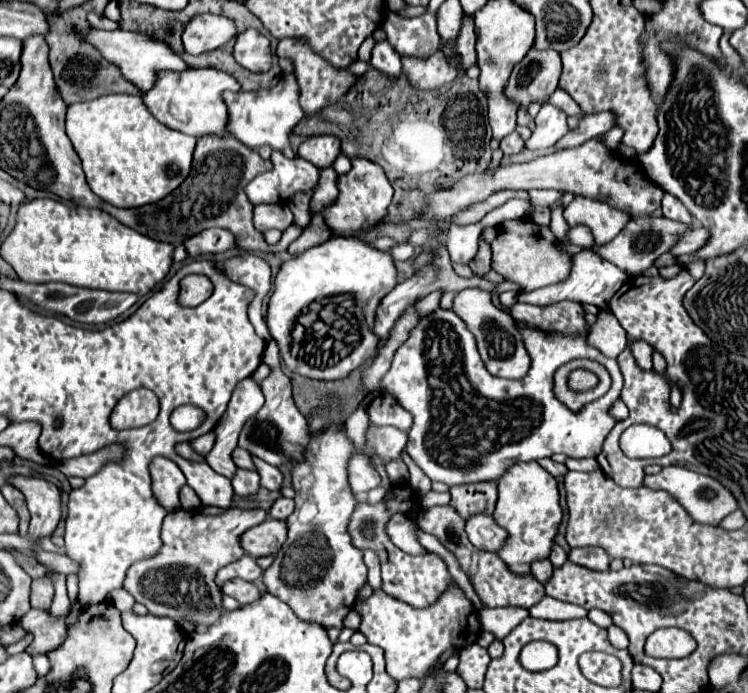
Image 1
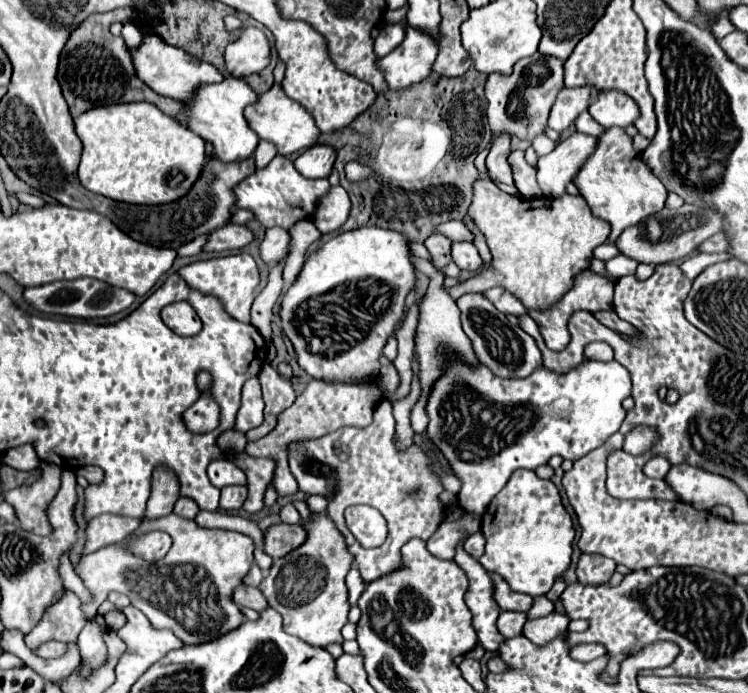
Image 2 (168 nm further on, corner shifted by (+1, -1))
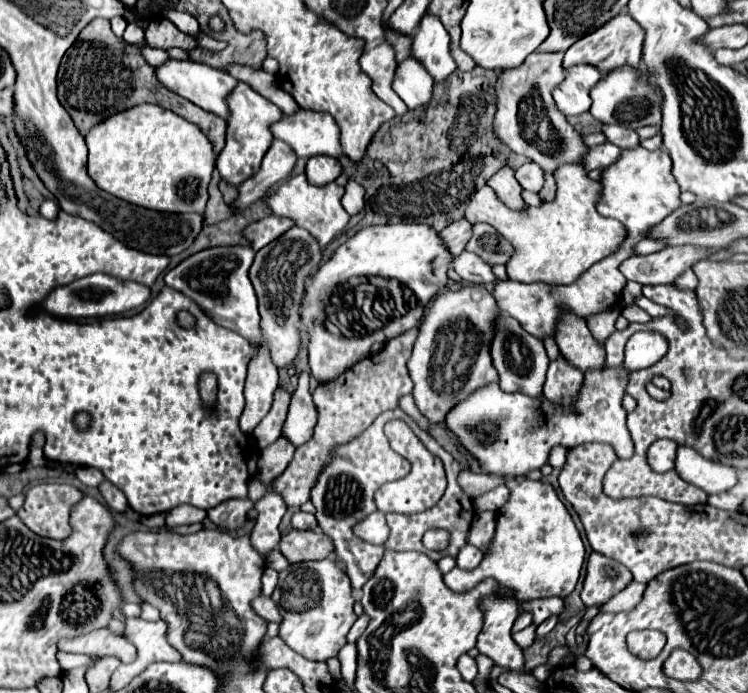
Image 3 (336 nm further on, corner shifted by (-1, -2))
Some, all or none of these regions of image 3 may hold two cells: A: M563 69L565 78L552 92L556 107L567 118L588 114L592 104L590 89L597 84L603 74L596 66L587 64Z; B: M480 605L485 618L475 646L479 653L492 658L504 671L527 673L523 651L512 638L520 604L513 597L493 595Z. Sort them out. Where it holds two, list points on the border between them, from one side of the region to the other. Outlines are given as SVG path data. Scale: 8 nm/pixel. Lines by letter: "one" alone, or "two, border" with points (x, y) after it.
A: one
B: one

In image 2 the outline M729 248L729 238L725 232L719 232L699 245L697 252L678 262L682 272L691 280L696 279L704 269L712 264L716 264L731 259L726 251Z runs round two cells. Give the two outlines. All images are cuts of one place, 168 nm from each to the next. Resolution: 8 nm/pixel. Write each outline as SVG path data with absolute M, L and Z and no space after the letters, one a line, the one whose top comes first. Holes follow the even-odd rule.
M723 231L712 235L708 240L704 240L704 242L699 245L699 248L697 248L697 252L716 254L723 253L727 251L728 248L729 238Z
M726 251L723 253L709 254L703 252L695 252L691 256L678 262L682 272L691 280L696 279L704 269L712 264L716 264L725 260L731 259Z

